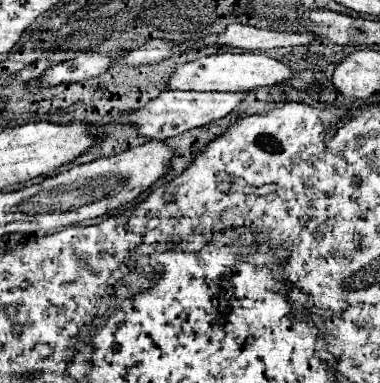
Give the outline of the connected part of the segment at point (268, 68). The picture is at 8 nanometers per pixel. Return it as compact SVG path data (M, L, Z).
M226 52L214 56L202 56L198 60L186 62L172 72L166 82L166 90L200 90L200 92L248 92L258 86L270 86L284 82L292 76L292 72L278 60L252 54L252 52Z

